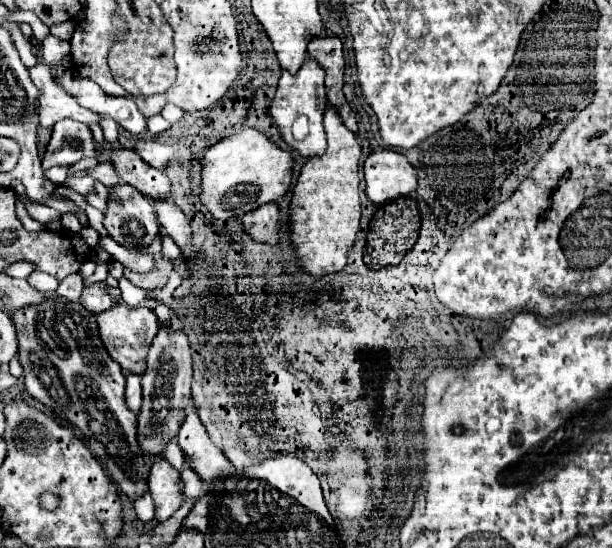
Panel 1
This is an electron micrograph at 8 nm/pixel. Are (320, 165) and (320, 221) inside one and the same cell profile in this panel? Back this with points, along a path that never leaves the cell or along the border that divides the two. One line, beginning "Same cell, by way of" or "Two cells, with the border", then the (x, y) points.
Same cell, by way of (318, 222)

